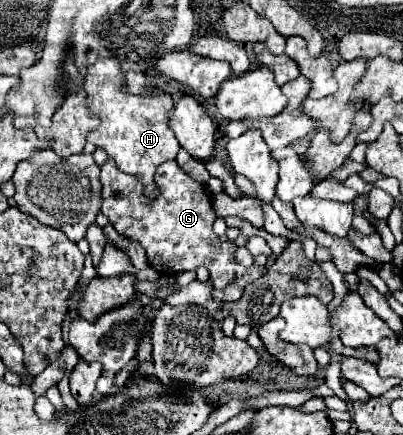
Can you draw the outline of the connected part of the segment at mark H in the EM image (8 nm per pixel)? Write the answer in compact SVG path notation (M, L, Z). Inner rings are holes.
M102 58L88 68L84 84L88 100L86 106L92 116L100 118L100 126L88 134L88 142L106 150L108 158L116 162L120 172L142 180L146 198L154 200L154 196L160 192L154 180L156 168L168 160L176 160L180 150L180 144L168 126L174 104L172 98L164 92L154 96L134 96L122 92L122 76L124 74L116 58Z

